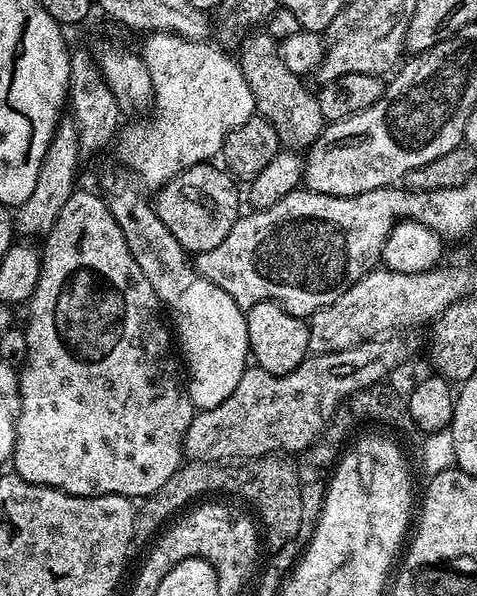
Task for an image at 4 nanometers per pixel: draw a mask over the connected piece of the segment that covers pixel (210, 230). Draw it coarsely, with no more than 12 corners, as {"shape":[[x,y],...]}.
{"shape":[[190,164],[155,209],[189,254],[214,250],[239,219],[234,177]]}

